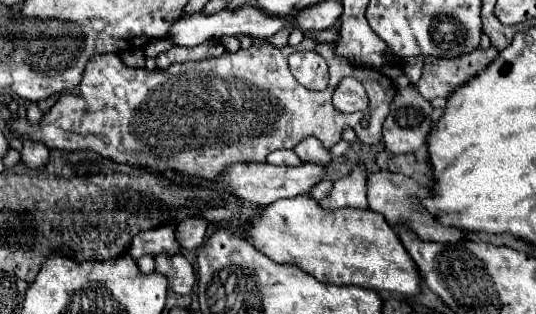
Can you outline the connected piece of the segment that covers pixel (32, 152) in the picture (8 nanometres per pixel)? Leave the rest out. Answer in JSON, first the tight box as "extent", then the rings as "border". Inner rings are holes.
{"extent":[21,141,49,169],"border":[[[23,141],[23,151],[21,151],[21,159],[27,167],[31,169],[41,169],[47,159],[49,159],[49,149],[41,143],[33,143],[33,141]]]}

